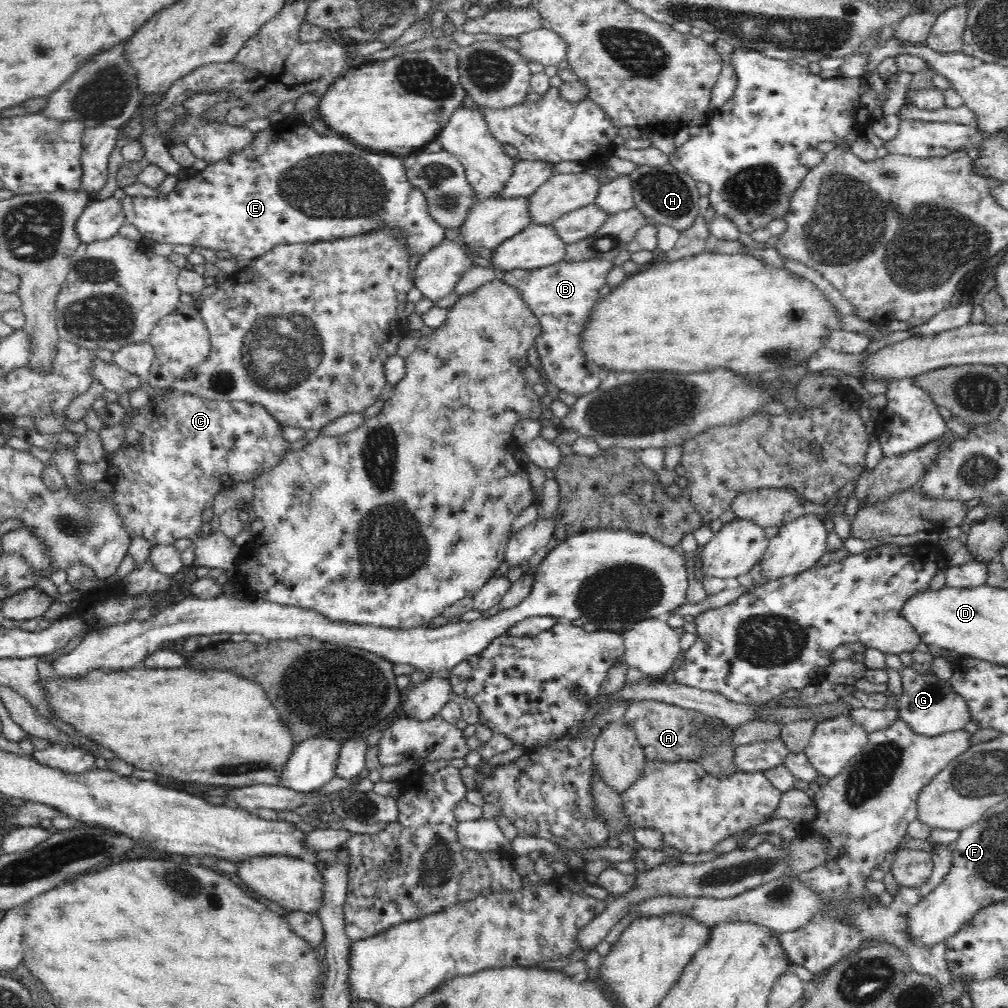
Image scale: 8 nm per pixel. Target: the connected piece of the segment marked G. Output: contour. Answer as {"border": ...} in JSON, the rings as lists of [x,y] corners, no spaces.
{"border":[[[911,651],[901,652],[899,658],[907,669],[900,671],[903,692],[899,698],[898,711],[900,720],[906,722],[913,732],[922,736],[940,736],[964,729],[966,724],[972,721],[966,699],[954,691],[950,680],[942,680],[938,675],[919,676],[910,669],[913,662]]]}

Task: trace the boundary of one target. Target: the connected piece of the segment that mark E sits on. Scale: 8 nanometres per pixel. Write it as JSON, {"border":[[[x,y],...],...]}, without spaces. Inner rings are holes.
{"border":[[[285,118],[271,124],[264,130],[254,133],[252,141],[246,145],[246,148],[239,150],[237,153],[232,152],[228,158],[207,165],[205,169],[197,171],[195,175],[187,179],[178,180],[173,191],[169,192],[165,197],[123,195],[120,196],[120,201],[122,201],[122,209],[124,209],[124,215],[126,215],[126,222],[134,224],[145,238],[150,238],[154,243],[191,245],[192,247],[200,247],[212,251],[228,251],[232,255],[232,259],[242,261],[256,259],[279,245],[316,243],[325,240],[333,241],[342,237],[361,235],[374,229],[378,230],[380,227],[396,227],[398,231],[402,231],[402,235],[406,239],[407,248],[409,249],[408,258],[413,254],[424,255],[426,252],[430,252],[432,248],[436,248],[442,240],[446,239],[444,235],[445,228],[440,226],[434,220],[434,217],[430,215],[424,193],[408,181],[406,167],[404,167],[404,164],[398,158],[394,158],[394,156],[382,156],[382,154],[372,154],[368,150],[362,150],[362,148],[354,146],[352,142],[348,142],[346,137],[342,138],[342,135],[330,128],[327,128],[324,134],[319,134],[312,127],[303,125],[300,119]]]}

